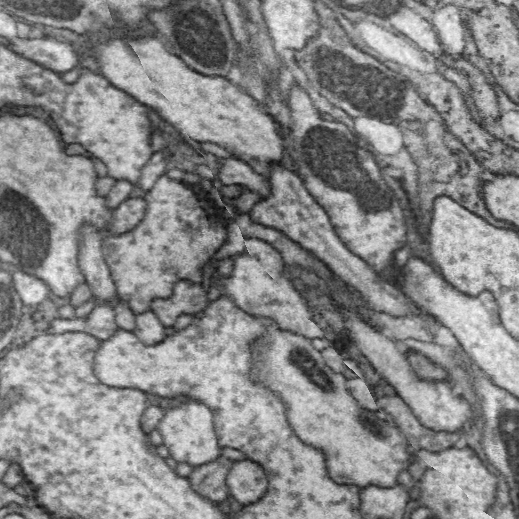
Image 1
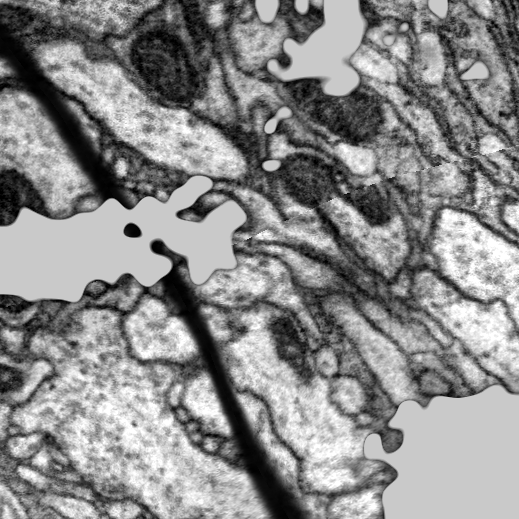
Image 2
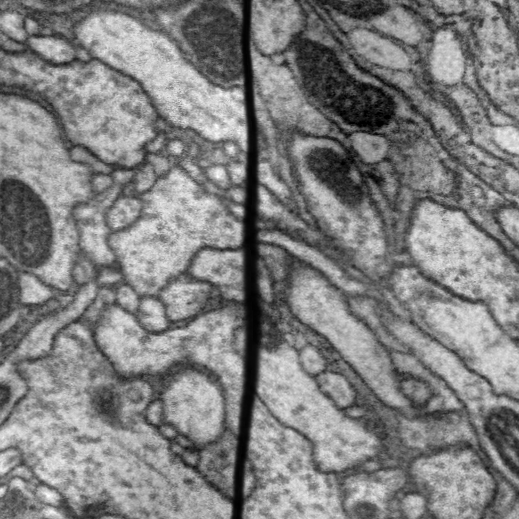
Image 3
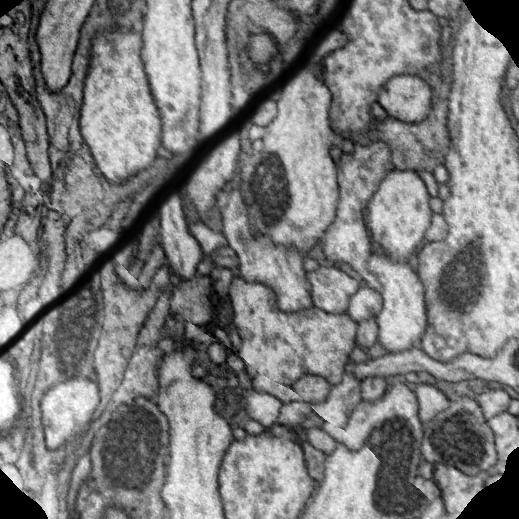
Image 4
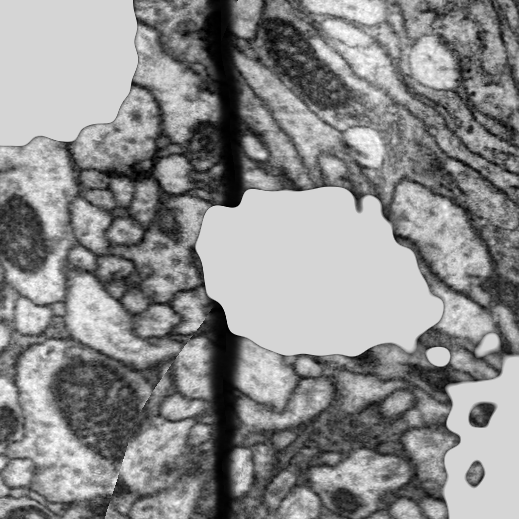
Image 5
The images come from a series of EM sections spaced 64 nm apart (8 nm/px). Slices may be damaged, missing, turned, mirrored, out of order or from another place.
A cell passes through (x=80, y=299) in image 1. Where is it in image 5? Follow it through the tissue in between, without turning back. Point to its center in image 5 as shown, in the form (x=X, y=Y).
(x=81, y=258)

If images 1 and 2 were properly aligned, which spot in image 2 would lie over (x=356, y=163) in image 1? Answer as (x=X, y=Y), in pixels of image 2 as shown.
(x=333, y=186)

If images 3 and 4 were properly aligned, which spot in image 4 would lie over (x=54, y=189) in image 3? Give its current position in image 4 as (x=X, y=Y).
(x=355, y=473)

